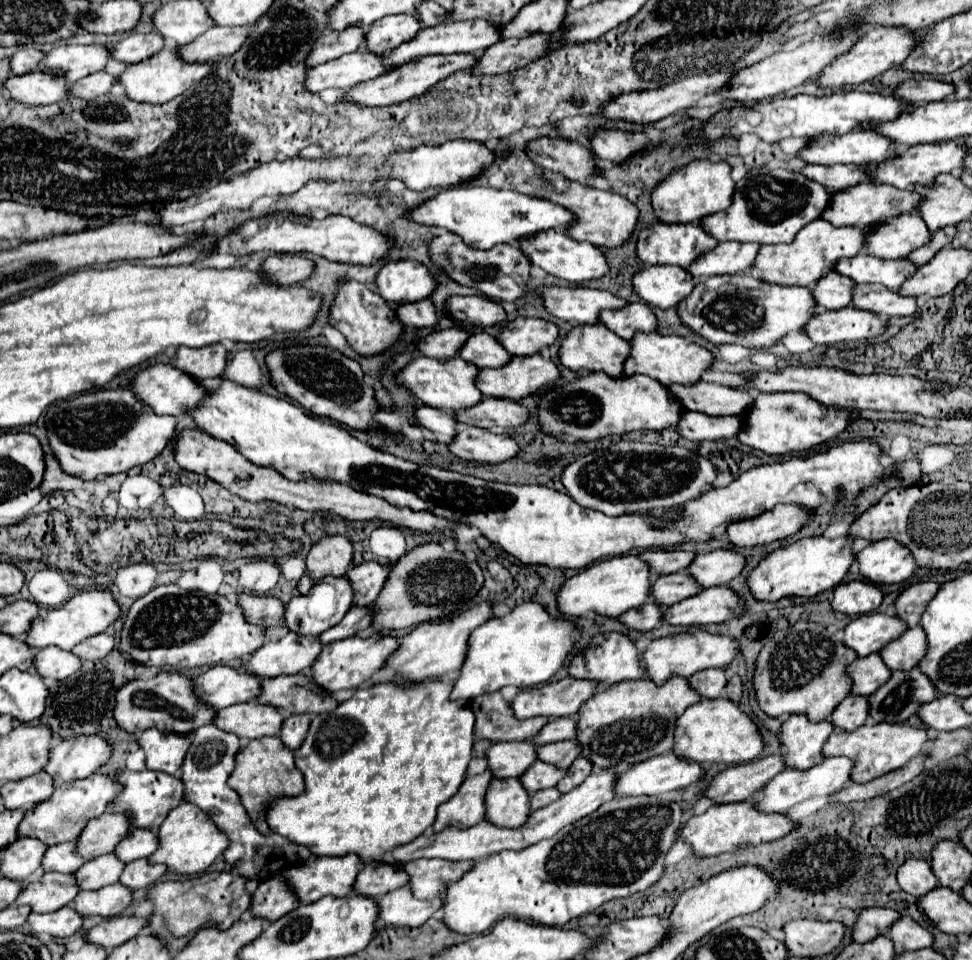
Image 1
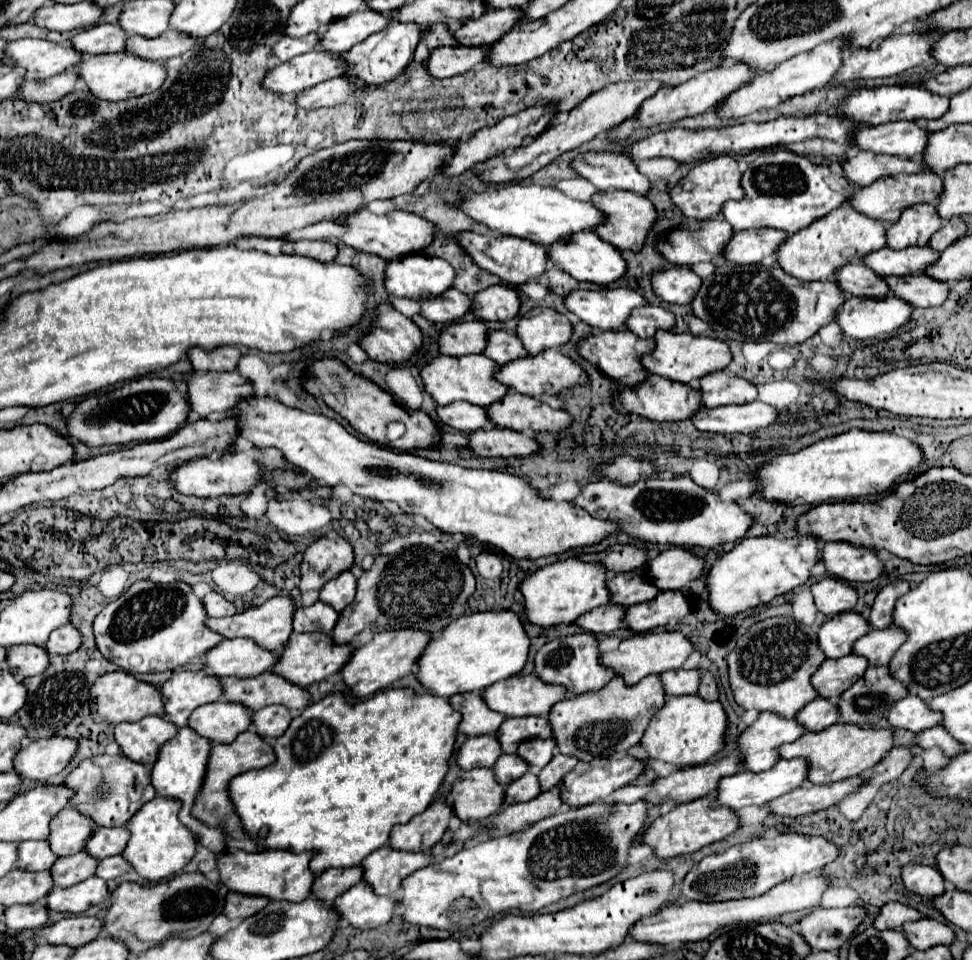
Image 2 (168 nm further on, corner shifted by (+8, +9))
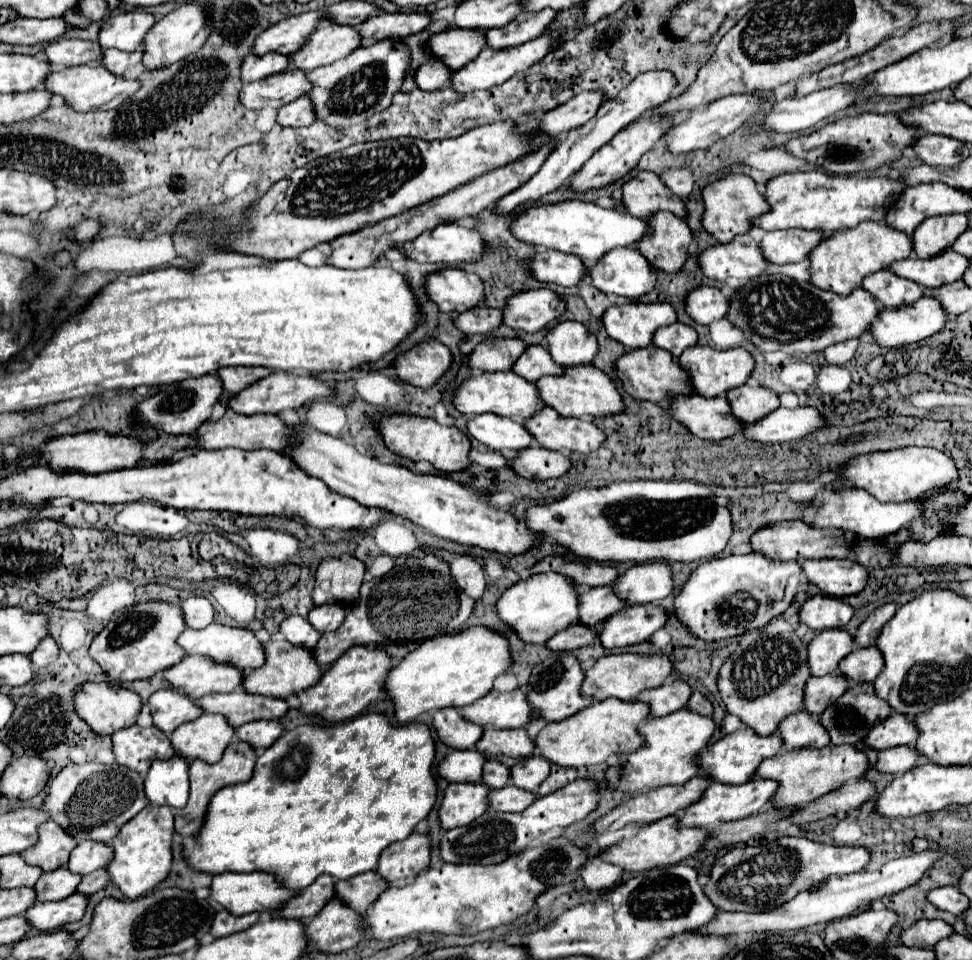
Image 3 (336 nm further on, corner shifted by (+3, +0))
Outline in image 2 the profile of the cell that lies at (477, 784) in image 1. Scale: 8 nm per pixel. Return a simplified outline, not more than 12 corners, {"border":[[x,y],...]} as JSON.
{"border":[[444,799],[406,825],[396,825],[388,847],[426,853],[446,831],[452,809]]}

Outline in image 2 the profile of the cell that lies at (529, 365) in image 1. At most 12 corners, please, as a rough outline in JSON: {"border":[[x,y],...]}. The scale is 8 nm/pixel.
{"border":[[558,349],[506,363],[500,383],[522,395],[588,385],[588,373]]}

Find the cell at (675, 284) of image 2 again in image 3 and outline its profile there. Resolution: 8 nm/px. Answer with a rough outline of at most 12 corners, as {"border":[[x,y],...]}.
{"border":[[699,286],[685,296],[697,324],[725,316],[729,302],[717,288]]}

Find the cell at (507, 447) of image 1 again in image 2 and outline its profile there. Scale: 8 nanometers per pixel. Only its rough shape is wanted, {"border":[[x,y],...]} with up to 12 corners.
{"border":[[496,427],[468,435],[480,457],[530,457],[540,443]]}

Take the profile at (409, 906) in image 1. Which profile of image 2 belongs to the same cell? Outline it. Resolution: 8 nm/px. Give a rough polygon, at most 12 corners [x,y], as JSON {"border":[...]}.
{"border":[[364,881],[332,903],[340,921],[362,931],[388,923],[396,899]]}

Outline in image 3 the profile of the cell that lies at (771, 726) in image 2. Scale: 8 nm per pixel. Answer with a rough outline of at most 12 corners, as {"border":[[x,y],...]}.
{"border":[[779,734],[723,736],[697,762],[715,782],[745,784],[783,752]]}

